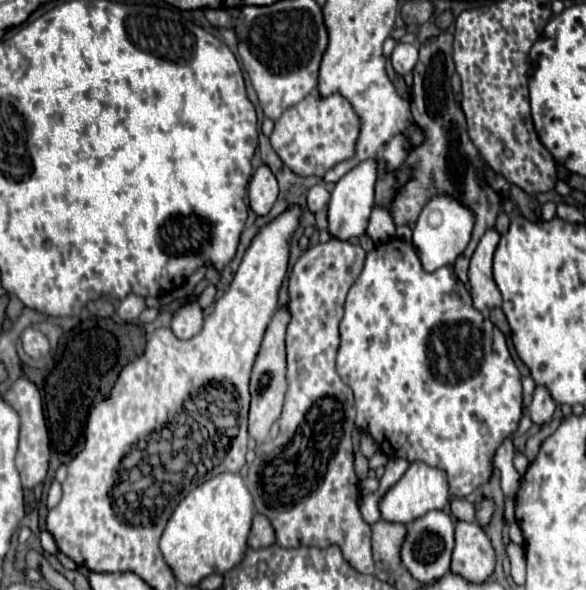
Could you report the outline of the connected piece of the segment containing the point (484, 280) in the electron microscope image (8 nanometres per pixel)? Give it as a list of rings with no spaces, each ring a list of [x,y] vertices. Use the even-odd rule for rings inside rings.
[[[489,229],[473,257],[471,257],[471,263],[469,263],[469,291],[471,291],[471,297],[473,297],[473,305],[483,313],[487,315],[487,311],[495,309],[495,307],[501,307],[501,293],[493,281],[493,273],[491,273],[491,265],[493,265],[493,253],[497,249],[497,243],[499,243],[499,233],[495,229]]]

